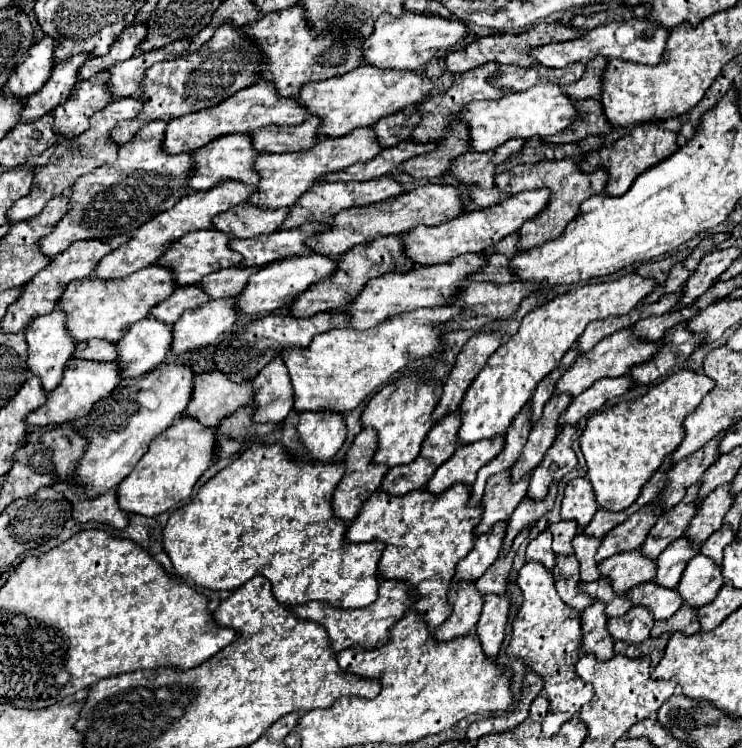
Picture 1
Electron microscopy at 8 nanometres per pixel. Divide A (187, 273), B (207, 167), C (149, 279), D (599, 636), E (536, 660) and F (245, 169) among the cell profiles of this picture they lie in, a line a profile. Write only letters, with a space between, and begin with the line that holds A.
A
B F
C
D
E

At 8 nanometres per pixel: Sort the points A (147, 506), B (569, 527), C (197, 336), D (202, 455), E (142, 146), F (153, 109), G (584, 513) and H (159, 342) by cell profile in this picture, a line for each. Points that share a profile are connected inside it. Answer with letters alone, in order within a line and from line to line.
A D
B
C
E
F
G
H

